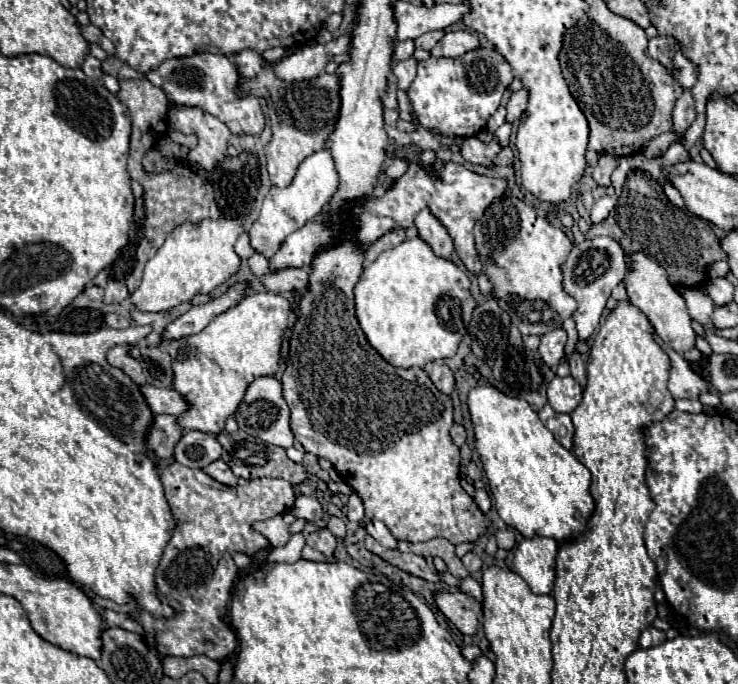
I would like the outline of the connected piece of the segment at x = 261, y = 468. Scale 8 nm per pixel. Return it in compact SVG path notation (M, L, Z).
M243 430L237 432L221 432L217 434L219 444L223 446L223 460L231 466L231 470L241 476L241 478L283 478L287 482L291 482L293 486L301 484L307 478L307 472L303 468L303 464L295 464L287 458L285 450L273 444L263 444L261 440L255 440L253 436L249 436Z

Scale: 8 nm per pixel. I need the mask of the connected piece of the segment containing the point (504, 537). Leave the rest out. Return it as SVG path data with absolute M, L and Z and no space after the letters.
M509 528L499 530L499 532L495 534L495 538L497 538L499 548L503 548L503 550L511 550L511 548L515 546L515 534L513 534L513 530L509 530Z

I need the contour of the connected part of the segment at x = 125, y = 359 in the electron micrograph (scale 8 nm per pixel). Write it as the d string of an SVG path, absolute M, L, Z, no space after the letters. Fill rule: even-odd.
M121 344L121 346L115 346L107 352L107 362L115 368L121 368L131 380L135 380L137 384L145 384L145 376L143 376L143 366L139 364L139 360L135 360L131 354L129 354L131 346L127 344Z

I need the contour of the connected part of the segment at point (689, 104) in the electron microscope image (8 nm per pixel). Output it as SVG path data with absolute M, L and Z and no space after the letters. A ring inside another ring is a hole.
M683 90L681 98L675 102L675 110L673 110L673 130L677 134L683 134L691 122L695 120L695 100L691 96L689 90Z

